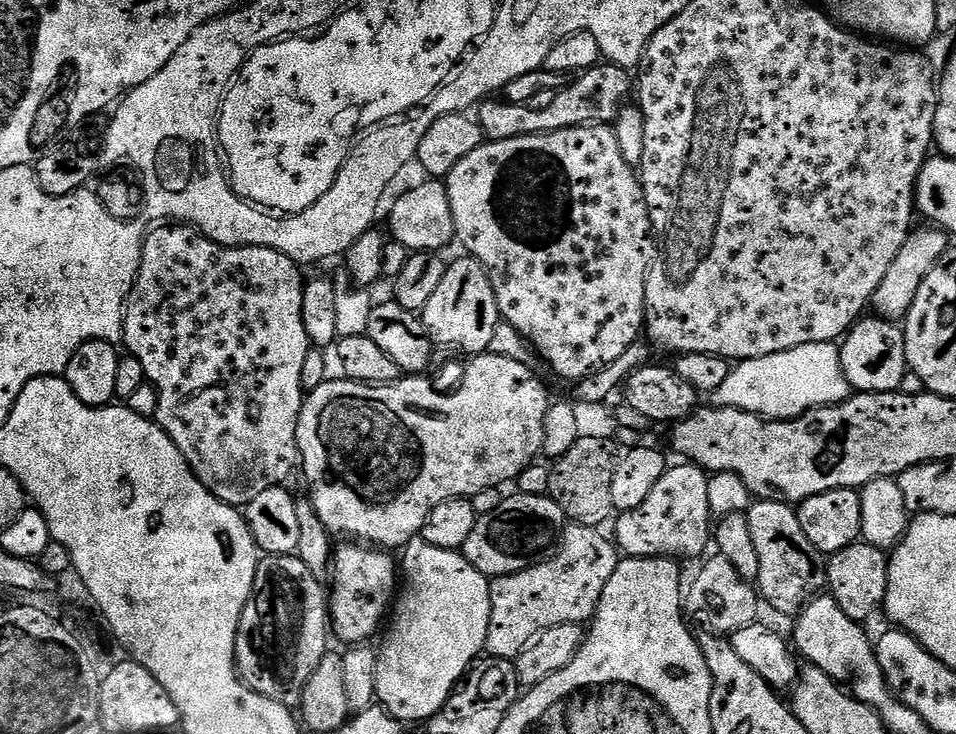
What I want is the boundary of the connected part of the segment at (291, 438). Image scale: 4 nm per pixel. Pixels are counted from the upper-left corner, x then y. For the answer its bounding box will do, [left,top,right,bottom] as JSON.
[123,226,310,506]

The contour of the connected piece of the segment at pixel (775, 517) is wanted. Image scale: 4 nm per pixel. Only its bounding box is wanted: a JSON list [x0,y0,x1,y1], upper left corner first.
[747,499,826,614]

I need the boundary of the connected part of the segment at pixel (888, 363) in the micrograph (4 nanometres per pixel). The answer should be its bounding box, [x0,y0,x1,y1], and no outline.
[839,318,909,393]

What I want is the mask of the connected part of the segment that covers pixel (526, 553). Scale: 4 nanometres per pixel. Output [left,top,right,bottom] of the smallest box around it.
[462,494,566,576]

